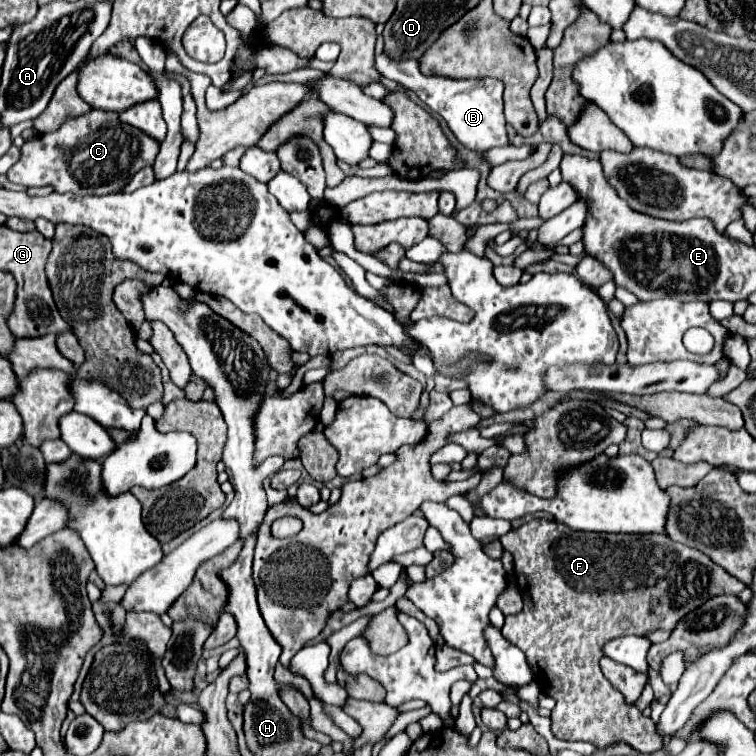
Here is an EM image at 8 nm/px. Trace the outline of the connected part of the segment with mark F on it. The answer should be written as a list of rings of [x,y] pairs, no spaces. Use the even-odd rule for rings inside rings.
[[[533,519],[503,535],[501,545],[513,555],[515,581],[523,595],[523,611],[505,617],[505,637],[523,649],[541,691],[557,701],[551,715],[555,737],[567,741],[591,741],[601,749],[615,741],[625,741],[641,753],[663,749],[663,739],[657,733],[655,723],[649,717],[643,717],[637,707],[627,705],[623,695],[603,677],[599,669],[603,645],[623,635],[647,635],[657,629],[673,631],[681,617],[701,607],[709,597],[721,593],[739,595],[745,589],[745,583],[725,573],[725,569],[705,557],[705,553],[675,543],[667,535],[581,533],[555,519]]]

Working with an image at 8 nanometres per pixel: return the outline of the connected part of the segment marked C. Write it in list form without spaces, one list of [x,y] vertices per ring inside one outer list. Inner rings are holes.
[[[91,109],[83,117],[65,121],[53,133],[39,133],[21,147],[19,161],[7,171],[7,179],[25,189],[61,185],[61,193],[107,195],[121,189],[145,165],[153,165],[159,143],[143,131],[119,121],[117,113]]]

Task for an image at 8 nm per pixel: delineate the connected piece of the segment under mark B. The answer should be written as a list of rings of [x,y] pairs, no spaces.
[[[381,53],[375,57],[377,69],[383,77],[399,81],[407,89],[413,89],[417,97],[431,107],[435,113],[439,113],[447,127],[453,131],[457,141],[465,149],[489,149],[489,147],[507,147],[511,145],[505,129],[505,117],[503,117],[503,85],[497,79],[441,79],[433,75],[423,75],[419,71],[417,59],[405,59],[397,61],[389,57],[387,53]]]

